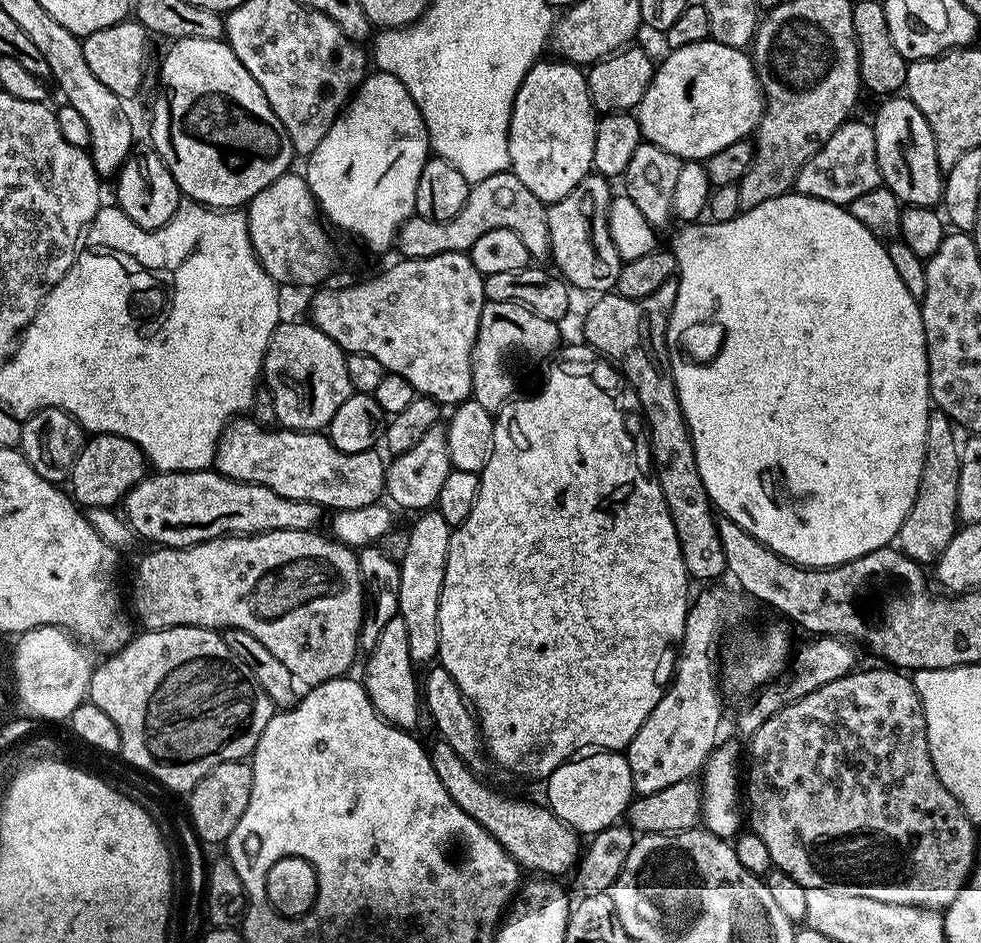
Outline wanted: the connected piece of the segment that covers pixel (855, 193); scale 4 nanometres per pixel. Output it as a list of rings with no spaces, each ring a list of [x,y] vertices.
[[[849,118],[842,126],[838,126],[838,130],[826,138],[818,154],[814,154],[814,158],[802,166],[794,185],[795,191],[800,195],[847,206],[854,202],[854,198],[881,187],[875,127],[856,119]]]

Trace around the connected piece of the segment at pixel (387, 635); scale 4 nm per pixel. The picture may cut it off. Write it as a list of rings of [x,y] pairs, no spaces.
[[[400,615],[386,624],[378,638],[378,646],[367,653],[366,659],[368,661],[364,664],[362,683],[374,710],[378,710],[380,717],[395,728],[415,729],[415,724],[420,720],[420,712],[422,716],[422,688],[416,685],[418,668],[410,658],[410,637],[406,622],[402,622]]]

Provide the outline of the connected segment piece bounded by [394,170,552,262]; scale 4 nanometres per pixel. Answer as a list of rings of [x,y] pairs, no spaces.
[[[511,170],[499,172],[482,182],[471,185],[468,189],[466,206],[452,220],[431,220],[415,214],[412,215],[397,232],[394,248],[395,251],[400,251],[399,255],[406,260],[425,260],[447,252],[471,253],[474,242],[478,242],[478,238],[482,238],[482,234],[490,234],[490,230],[514,230],[514,234],[518,234],[522,238],[528,255],[533,261],[544,262],[551,257],[548,209],[543,200],[534,198],[534,193],[524,183],[518,182],[518,178]]]

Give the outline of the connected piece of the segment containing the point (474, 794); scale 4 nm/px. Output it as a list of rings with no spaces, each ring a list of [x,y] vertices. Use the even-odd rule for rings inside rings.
[[[436,738],[430,744],[430,755],[434,774],[446,786],[446,794],[454,802],[492,835],[512,857],[521,869],[533,868],[533,873],[548,878],[560,878],[563,872],[571,873],[582,855],[582,840],[567,824],[562,823],[552,809],[543,803],[531,804],[528,800],[507,800],[500,792],[495,792],[488,784],[483,784],[475,776],[473,765],[467,764],[446,741]],[[581,840],[581,844],[580,844]]]

